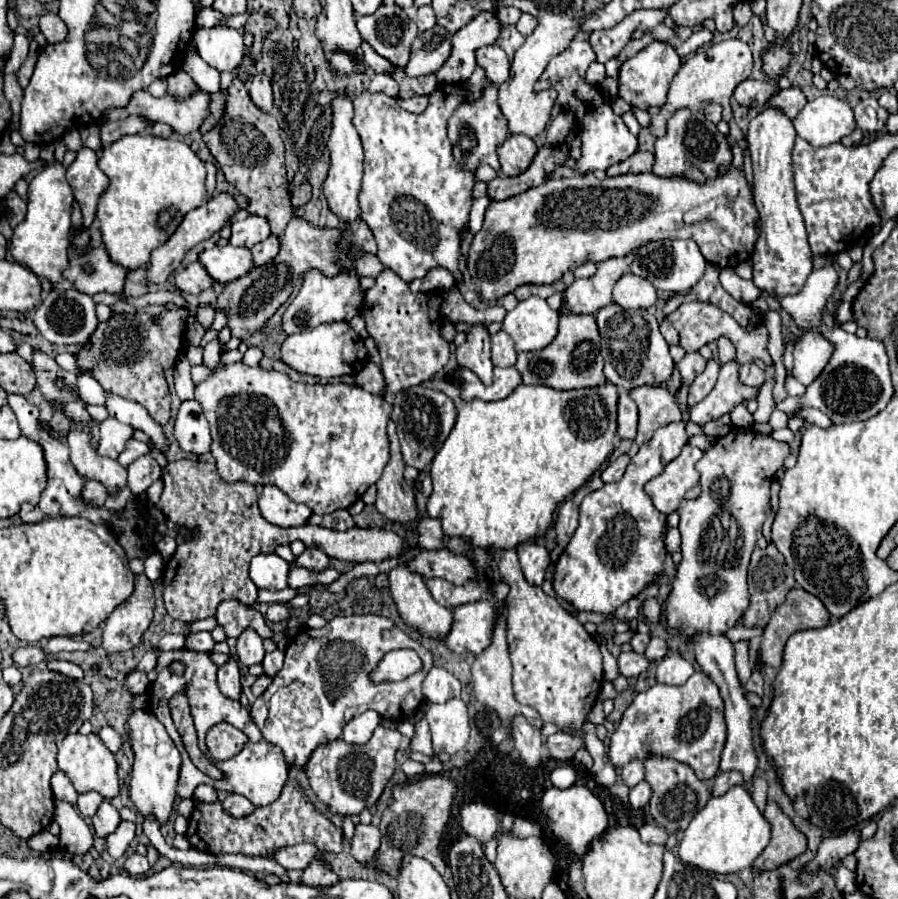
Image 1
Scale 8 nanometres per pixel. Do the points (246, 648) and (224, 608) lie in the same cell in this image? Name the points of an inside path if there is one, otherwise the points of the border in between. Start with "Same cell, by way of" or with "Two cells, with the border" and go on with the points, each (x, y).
Two cells, with the border (237, 639), (245, 629), (251, 628), (264, 640)

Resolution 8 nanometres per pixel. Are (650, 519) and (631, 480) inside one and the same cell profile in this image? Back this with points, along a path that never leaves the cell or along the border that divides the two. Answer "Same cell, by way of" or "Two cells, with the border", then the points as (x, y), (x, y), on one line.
Same cell, by way of (635, 500)

